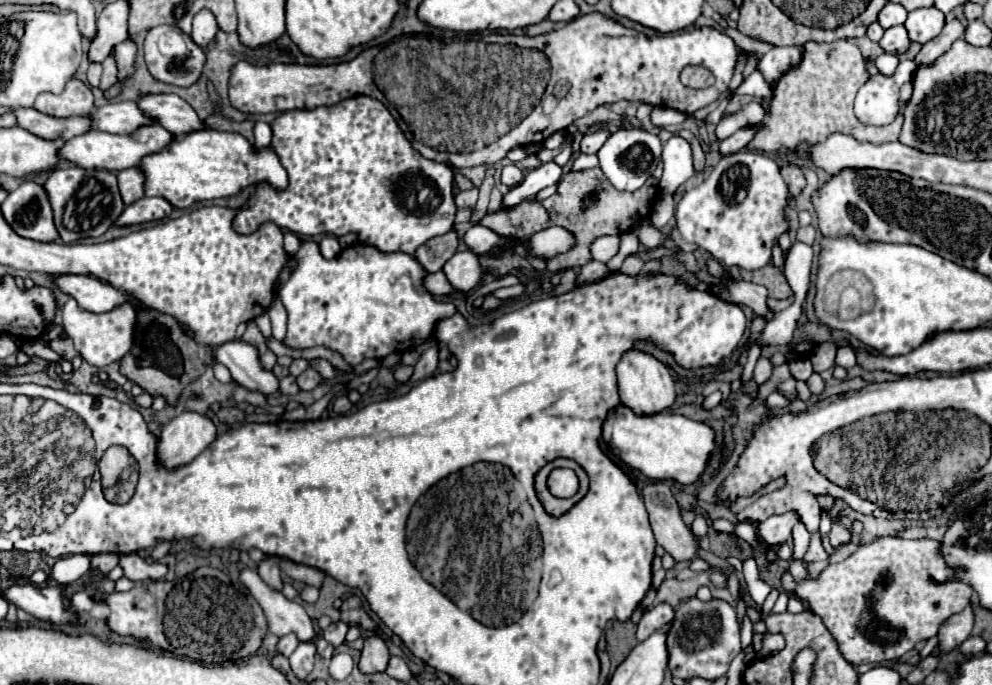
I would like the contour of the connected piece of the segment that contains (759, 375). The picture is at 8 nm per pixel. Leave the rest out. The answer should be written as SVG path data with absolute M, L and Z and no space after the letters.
M759 358L757 360L757 366L755 366L755 382L757 384L765 384L773 374L773 364L767 360L767 358Z

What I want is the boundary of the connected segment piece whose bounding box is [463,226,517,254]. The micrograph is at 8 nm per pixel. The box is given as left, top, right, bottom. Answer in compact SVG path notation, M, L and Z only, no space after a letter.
M473 226L465 236L463 236L463 242L475 252L475 254L485 254L489 250L499 250L499 246L503 244L517 244L515 240L511 238L505 238L505 236L499 236L495 234L493 230L485 228L485 226Z

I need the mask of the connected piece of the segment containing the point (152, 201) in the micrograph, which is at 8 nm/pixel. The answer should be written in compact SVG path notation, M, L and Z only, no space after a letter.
M139 198L131 206L123 210L123 214L115 220L115 226L135 226L153 220L163 220L171 214L173 206L165 198Z

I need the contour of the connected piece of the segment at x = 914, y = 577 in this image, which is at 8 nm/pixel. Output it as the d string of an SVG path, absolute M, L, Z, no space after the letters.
M879 538L873 544L859 546L857 552L853 552L849 558L837 562L833 560L817 578L805 580L801 586L797 586L791 578L791 574L783 574L781 584L787 592L807 600L811 604L811 610L823 620L823 624L829 628L833 638L839 644L839 650L843 656L853 664L865 664L865 662L883 662L901 658L905 652L909 652L917 642L929 640L937 634L939 626L963 610L971 602L971 586L967 582L959 582L955 578L957 566L947 566L941 550L941 542L925 538L925 540L903 540L903 538Z

